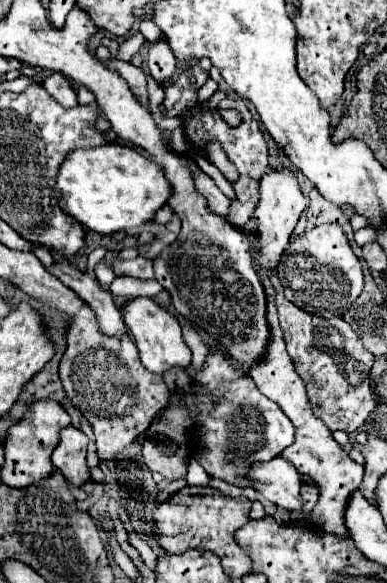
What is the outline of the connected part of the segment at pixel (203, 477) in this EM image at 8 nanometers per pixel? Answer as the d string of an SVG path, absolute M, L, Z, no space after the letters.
M197 460L189 462L189 472L187 472L187 484L189 486L207 486L209 484L209 474L201 468Z

